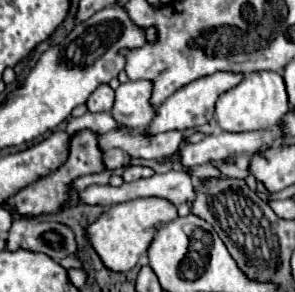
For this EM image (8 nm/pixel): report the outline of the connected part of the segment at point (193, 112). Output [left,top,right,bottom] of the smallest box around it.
[148,72,244,134]

